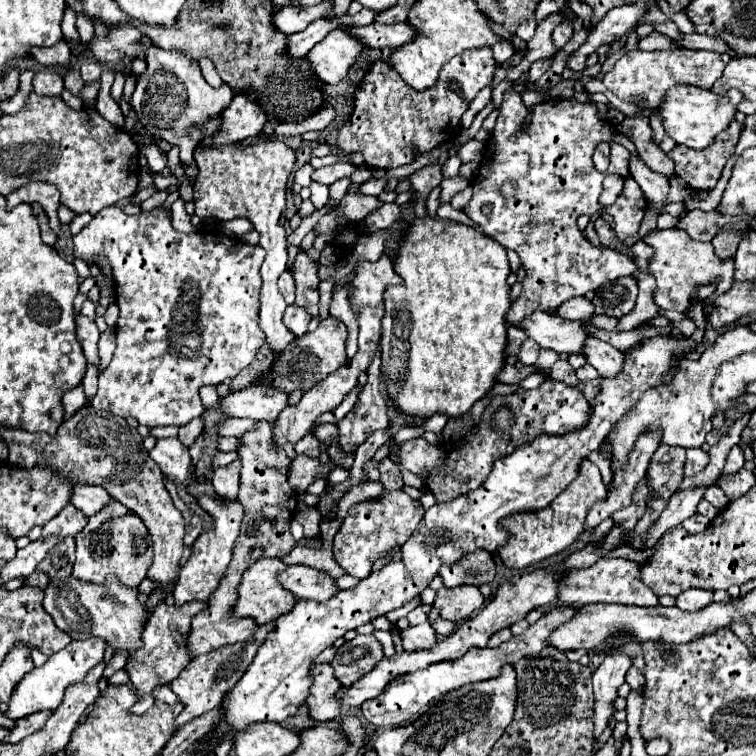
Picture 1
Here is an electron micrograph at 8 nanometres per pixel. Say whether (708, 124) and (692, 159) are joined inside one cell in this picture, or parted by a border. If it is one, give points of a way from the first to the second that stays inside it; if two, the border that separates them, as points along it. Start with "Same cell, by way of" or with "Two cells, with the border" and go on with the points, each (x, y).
Two cells, with the border (678, 144), (684, 144), (684, 146), (694, 150), (703, 150), (714, 142), (714, 138), (719, 133), (722, 133), (728, 124)

